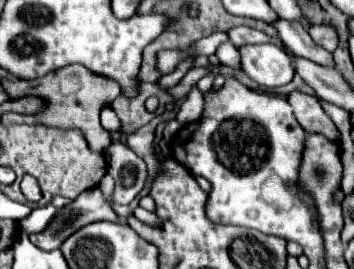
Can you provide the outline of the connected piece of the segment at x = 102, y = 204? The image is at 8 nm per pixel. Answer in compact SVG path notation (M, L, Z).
M97 187L83 191L71 205L59 209L55 219L49 223L49 227L41 233L29 235L29 239L35 247L43 251L51 251L61 247L61 243L71 233L93 221L117 221L117 215L113 213L111 205L103 199Z

